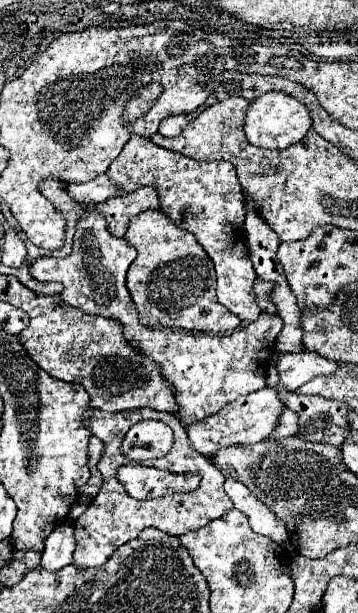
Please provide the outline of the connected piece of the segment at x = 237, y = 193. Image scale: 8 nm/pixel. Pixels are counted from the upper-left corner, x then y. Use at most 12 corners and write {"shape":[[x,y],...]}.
{"shape":[[131,135],[107,177],[153,185],[159,211],[215,263],[219,303],[263,313],[229,161]]}

